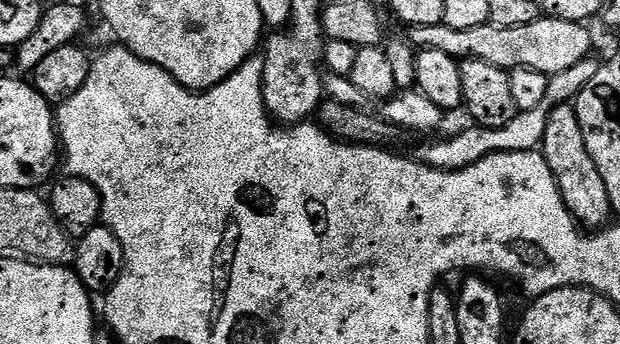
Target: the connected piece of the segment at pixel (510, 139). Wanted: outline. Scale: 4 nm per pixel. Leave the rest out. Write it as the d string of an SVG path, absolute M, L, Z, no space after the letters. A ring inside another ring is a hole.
M589 57L578 61L576 65L570 65L570 69L562 69L562 73L554 73L548 80L546 97L542 97L542 105L538 105L538 109L517 111L514 121L510 121L510 125L502 125L502 129L468 125L465 131L458 132L453 139L440 139L437 143L424 143L414 152L416 162L425 163L427 167L443 171L457 171L482 161L487 155L537 150L543 144L546 121L550 117L550 113L554 108L571 104L576 100L582 93L582 89L586 89L586 85L590 85L594 73L598 73L600 64L599 58Z

